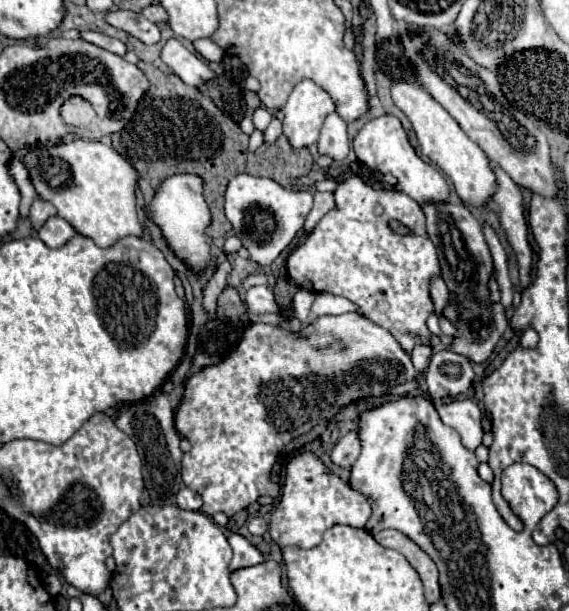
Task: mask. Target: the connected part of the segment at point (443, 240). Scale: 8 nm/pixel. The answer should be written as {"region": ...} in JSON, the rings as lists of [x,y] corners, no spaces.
{"region":[[[422,203],[422,211],[426,215],[426,231],[430,241],[434,243],[440,259],[440,273],[448,285],[448,289],[458,297],[462,305],[462,317],[456,325],[458,335],[452,343],[452,351],[466,355],[474,363],[486,361],[492,353],[494,345],[502,339],[508,319],[500,303],[492,303],[488,297],[488,279],[494,273],[494,263],[490,249],[484,241],[482,229],[476,217],[466,209],[464,203]]]}

